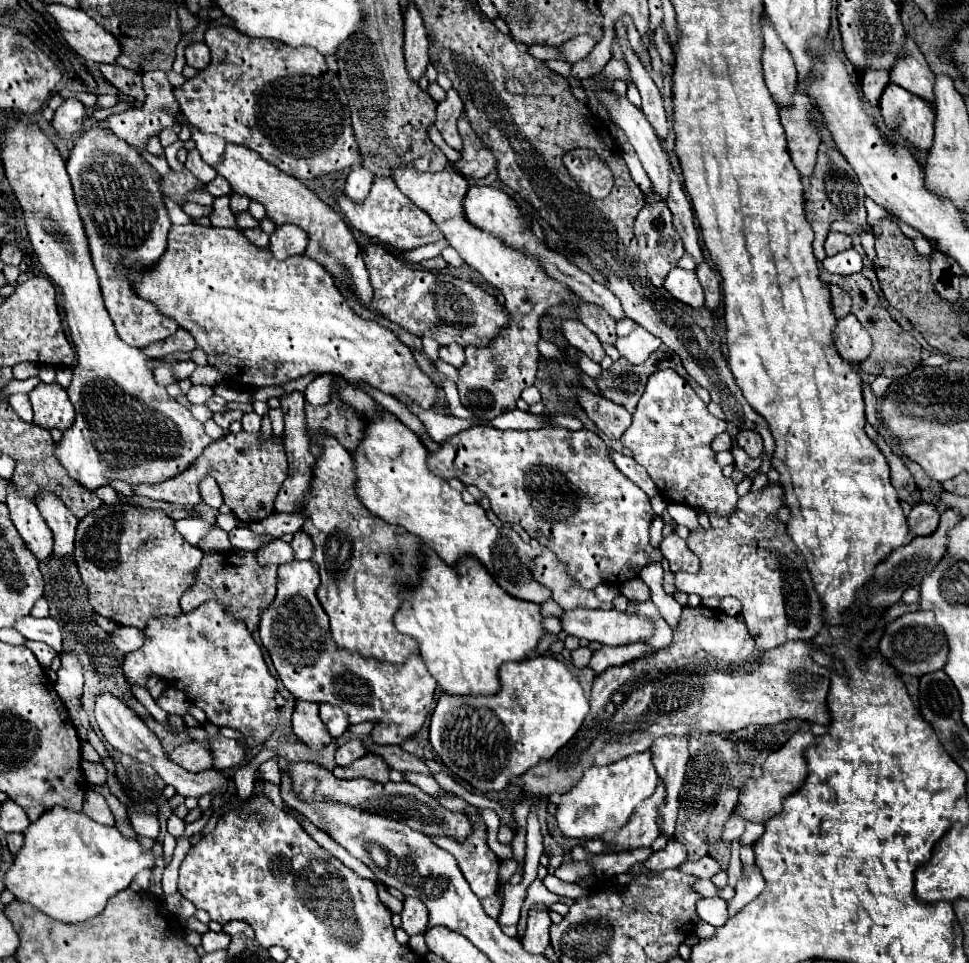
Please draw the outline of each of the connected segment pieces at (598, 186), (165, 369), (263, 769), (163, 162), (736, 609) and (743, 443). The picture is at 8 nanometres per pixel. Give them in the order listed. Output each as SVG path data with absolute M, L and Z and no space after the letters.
M578 148L564 156L564 166L572 174L572 178L578 182L578 186L592 198L604 200L612 186L614 178L610 168L596 156L594 150Z
M160 362L158 366L156 366L156 370L154 370L154 378L156 378L156 382L158 384L162 384L162 386L170 386L170 384L174 384L174 374L172 374L172 364L170 362Z
M270 758L260 766L260 776L262 776L262 780L280 786L280 768L278 768L276 758Z
M138 150L138 152L140 152L144 160L151 164L152 167L155 168L155 170L157 170L161 175L170 173L171 169L164 155L154 156L146 150Z
M722 598L720 610L726 612L728 616L734 616L734 618L742 620L742 604L736 598Z
M740 430L736 436L736 442L740 448L748 452L748 456L758 458L762 454L762 438L754 430Z

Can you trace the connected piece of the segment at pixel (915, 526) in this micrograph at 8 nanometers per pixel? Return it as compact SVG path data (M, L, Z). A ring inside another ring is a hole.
M920 502L912 508L910 516L908 516L908 528L910 528L910 536L928 536L936 530L938 526L938 510L934 504L926 504Z

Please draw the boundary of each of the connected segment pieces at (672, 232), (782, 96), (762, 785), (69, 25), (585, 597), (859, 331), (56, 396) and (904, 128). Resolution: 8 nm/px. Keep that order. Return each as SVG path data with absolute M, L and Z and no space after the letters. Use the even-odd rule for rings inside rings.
M666 202L644 206L636 216L634 234L636 234L636 240L638 240L638 254L640 254L640 260L646 266L650 282L654 286L662 286L670 268L674 268L684 254L684 242L680 242L680 234L676 234L676 228L672 226L672 214L670 214Z
M762 16L762 36L764 36L764 54L762 54L762 66L764 66L764 78L766 86L776 102L780 106L792 104L792 94L798 86L798 74L796 66L792 62L792 54L788 54L788 48L784 42L780 42L780 36L776 34L776 28L772 22L768 22L768 16Z
M798 730L792 734L792 738L774 754L766 758L762 766L756 766L752 772L752 778L746 784L746 792L740 796L736 810L750 822L764 822L772 818L776 812L782 810L784 798L800 790L802 782L806 782L806 758L804 750L814 742L814 734L810 730Z
M62 4L46 6L58 22L64 40L86 60L114 64L120 56L120 42L112 38L96 20L88 18L84 10L74 10Z
M542 548L542 554L540 558L536 558L536 566L532 568L532 574L542 586L550 588L552 598L556 602L570 602L570 604L560 604L564 610L574 610L574 608L608 610L612 608L612 602L600 602L594 590L588 592L580 588L580 584L568 576L566 566L562 566L562 562L548 548ZM574 602L580 602L580 604L574 604Z
M848 314L840 318L836 324L834 346L844 360L856 364L870 356L872 340L870 340L870 334L858 322L858 318L854 314Z
M40 382L30 394L30 402L34 408L34 424L46 430L58 428L68 430L74 422L74 406L66 394L66 390L58 384Z
M888 84L880 96L882 116L888 128L896 130L908 144L930 150L934 138L934 108L928 100Z

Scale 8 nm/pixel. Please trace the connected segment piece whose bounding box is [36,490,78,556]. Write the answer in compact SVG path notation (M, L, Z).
M40 490L36 498L36 506L42 512L46 524L54 532L54 554L56 556L72 556L74 550L74 532L78 526L78 518L52 494L50 490Z

